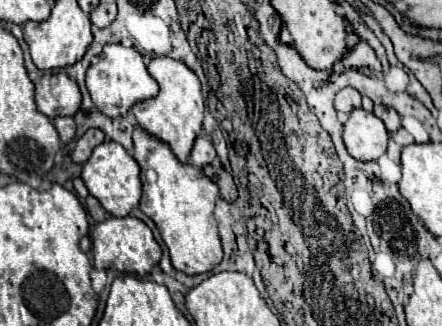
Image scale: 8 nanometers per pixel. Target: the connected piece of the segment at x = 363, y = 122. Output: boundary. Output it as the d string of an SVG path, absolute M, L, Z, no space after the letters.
M363 109L349 113L343 131L343 143L357 161L377 161L387 149L387 129L381 119Z

